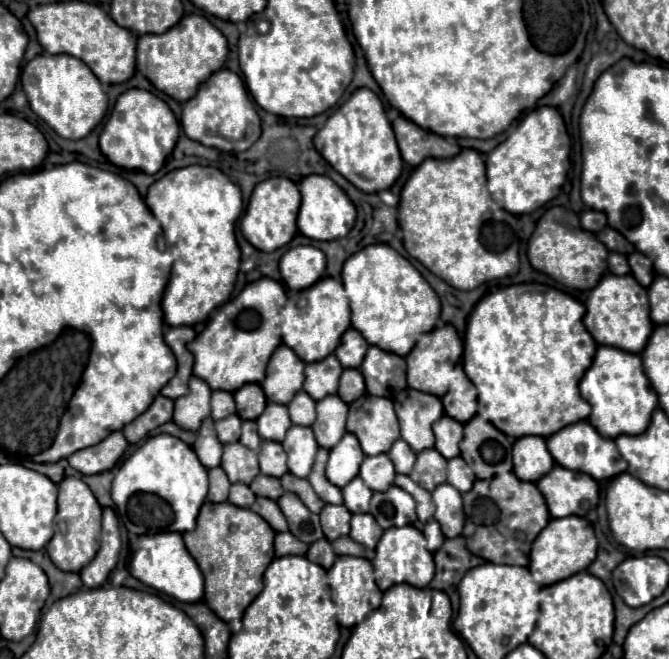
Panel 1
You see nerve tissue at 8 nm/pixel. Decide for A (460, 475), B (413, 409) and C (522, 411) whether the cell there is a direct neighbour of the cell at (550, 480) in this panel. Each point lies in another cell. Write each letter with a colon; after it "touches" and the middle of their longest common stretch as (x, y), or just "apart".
A: apart
B: apart
C: apart

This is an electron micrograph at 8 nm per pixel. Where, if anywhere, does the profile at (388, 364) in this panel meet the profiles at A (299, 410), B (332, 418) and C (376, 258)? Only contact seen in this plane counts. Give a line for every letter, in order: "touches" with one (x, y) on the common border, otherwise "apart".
A: apart
B: apart
C: touches (387, 350)

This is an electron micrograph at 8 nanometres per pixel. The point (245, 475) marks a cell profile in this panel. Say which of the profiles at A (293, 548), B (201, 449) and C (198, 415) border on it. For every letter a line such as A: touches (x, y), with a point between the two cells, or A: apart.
A: apart
B: touches (222, 454)
C: apart

